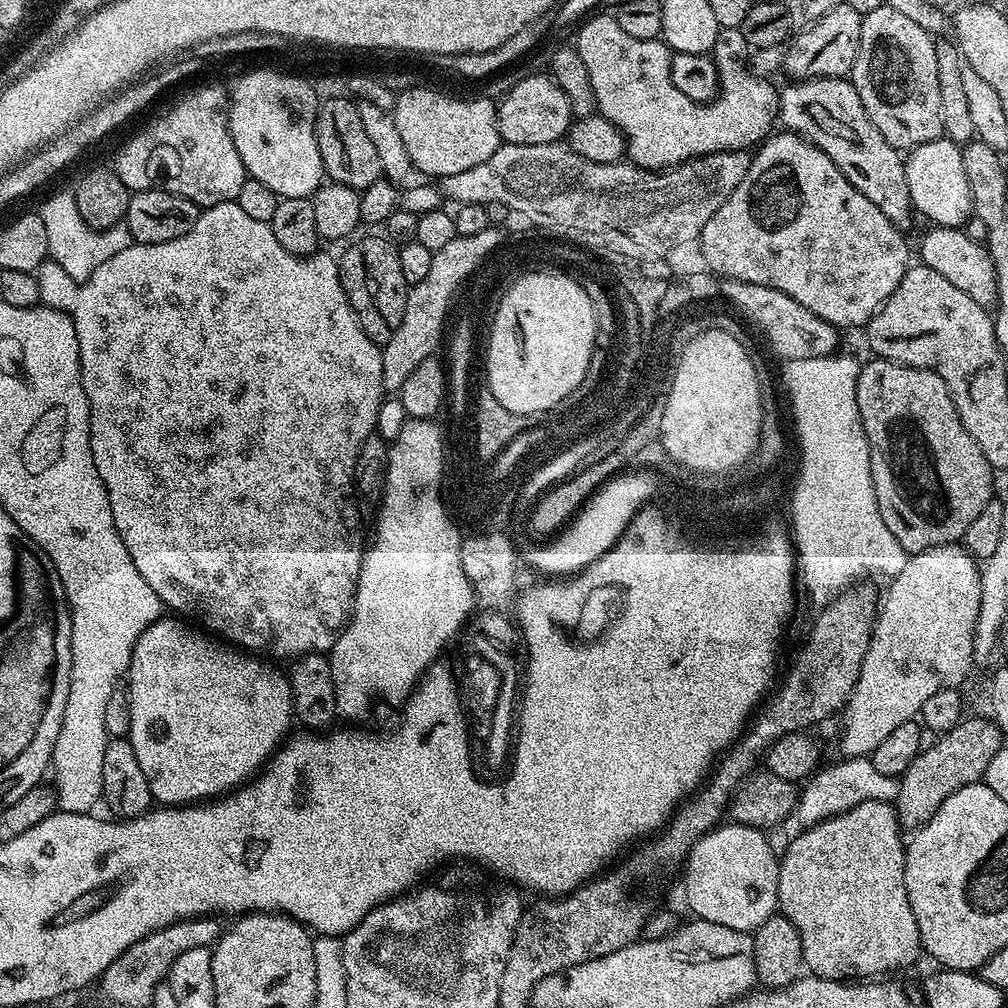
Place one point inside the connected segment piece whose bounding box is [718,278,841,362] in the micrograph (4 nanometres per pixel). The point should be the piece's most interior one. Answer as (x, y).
(793, 332)

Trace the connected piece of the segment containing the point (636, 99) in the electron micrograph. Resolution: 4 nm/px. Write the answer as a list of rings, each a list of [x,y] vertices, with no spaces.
[[[589,15],[576,28],[581,27],[576,32],[574,47],[586,70],[590,70],[590,86],[594,86],[596,112],[608,119],[624,136],[626,156],[631,163],[653,170],[675,168],[677,164],[706,154],[751,149],[773,135],[780,118],[780,92],[771,84],[771,79],[757,76],[753,72],[748,61],[750,49],[739,28],[721,28],[716,47],[710,53],[716,61],[720,91],[714,100],[699,104],[686,98],[686,94],[674,86],[670,78],[672,52],[663,39],[633,38],[626,34],[626,30],[622,30],[622,26],[618,26],[615,15],[596,15]]]

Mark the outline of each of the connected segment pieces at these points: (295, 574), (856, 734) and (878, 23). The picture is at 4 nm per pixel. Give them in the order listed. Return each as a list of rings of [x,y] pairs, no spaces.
[[[229,202],[203,209],[198,222],[182,238],[157,244],[129,243],[114,258],[106,258],[87,280],[72,280],[51,258],[43,260],[34,273],[40,304],[67,312],[74,322],[80,355],[79,378],[88,399],[88,433],[94,466],[110,498],[116,533],[122,538],[138,574],[146,578],[150,590],[158,594],[165,609],[173,608],[176,611],[173,613],[203,626],[209,633],[268,658],[331,653],[336,637],[348,623],[352,601],[356,598],[356,579],[366,551],[365,541],[360,541],[360,516],[352,501],[353,480],[358,452],[367,436],[377,431],[380,399],[386,396],[382,384],[383,354],[381,345],[375,344],[362,330],[346,298],[341,271],[338,260],[327,256],[324,250],[310,256],[290,254],[274,238],[271,224],[248,217],[242,206]]]
[[[963,543],[943,544],[930,550],[913,552],[906,566],[891,577],[888,593],[879,601],[876,621],[872,624],[870,650],[862,658],[858,682],[842,709],[844,725],[840,728],[841,757],[871,757],[879,744],[902,722],[916,720],[922,706],[938,690],[960,688],[974,665],[974,634],[978,622],[978,602],[982,602],[980,569],[976,557],[971,556]]]
[[[881,6],[870,14],[866,14],[861,22],[861,40],[857,50],[857,58],[853,63],[850,79],[858,90],[858,98],[862,98],[862,106],[878,126],[882,138],[890,142],[890,146],[901,150],[911,150],[931,140],[939,140],[945,135],[943,128],[941,91],[938,84],[938,63],[935,53],[937,41],[934,36],[924,30],[911,18],[906,18],[898,10]]]

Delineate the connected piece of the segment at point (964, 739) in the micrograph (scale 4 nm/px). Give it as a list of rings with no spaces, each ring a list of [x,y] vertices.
[[[965,717],[958,726],[943,733],[930,748],[921,749],[914,762],[899,779],[899,791],[895,798],[896,816],[903,829],[914,830],[937,812],[946,798],[962,786],[979,783],[990,764],[990,759],[1004,746],[1004,737],[994,720],[989,717]]]

